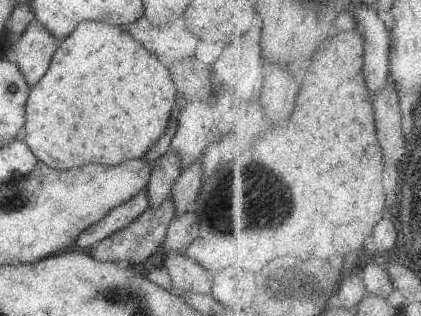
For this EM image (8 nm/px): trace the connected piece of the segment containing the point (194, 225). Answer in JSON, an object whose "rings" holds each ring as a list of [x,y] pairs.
{"rings":[[[186,212],[174,220],[168,227],[166,240],[162,247],[167,253],[183,252],[200,236],[200,222],[195,212]]]}

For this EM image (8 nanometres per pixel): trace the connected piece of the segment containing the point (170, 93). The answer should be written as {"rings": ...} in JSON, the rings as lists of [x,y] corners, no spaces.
{"rings":[[[82,21],[72,34],[59,42],[50,68],[31,87],[20,139],[48,168],[65,171],[92,164],[116,166],[132,159],[142,159],[166,134],[170,117],[177,108],[176,98],[178,92],[172,84],[168,66],[148,54],[128,30],[102,22]]]}

